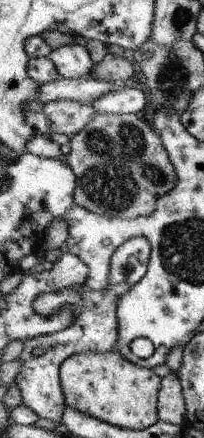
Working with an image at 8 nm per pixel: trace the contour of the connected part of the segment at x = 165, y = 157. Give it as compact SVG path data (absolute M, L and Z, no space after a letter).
M98 112L88 127L71 137L65 158L77 173L77 206L118 219L154 214L160 200L174 191L180 181L166 143L154 131L148 114Z

